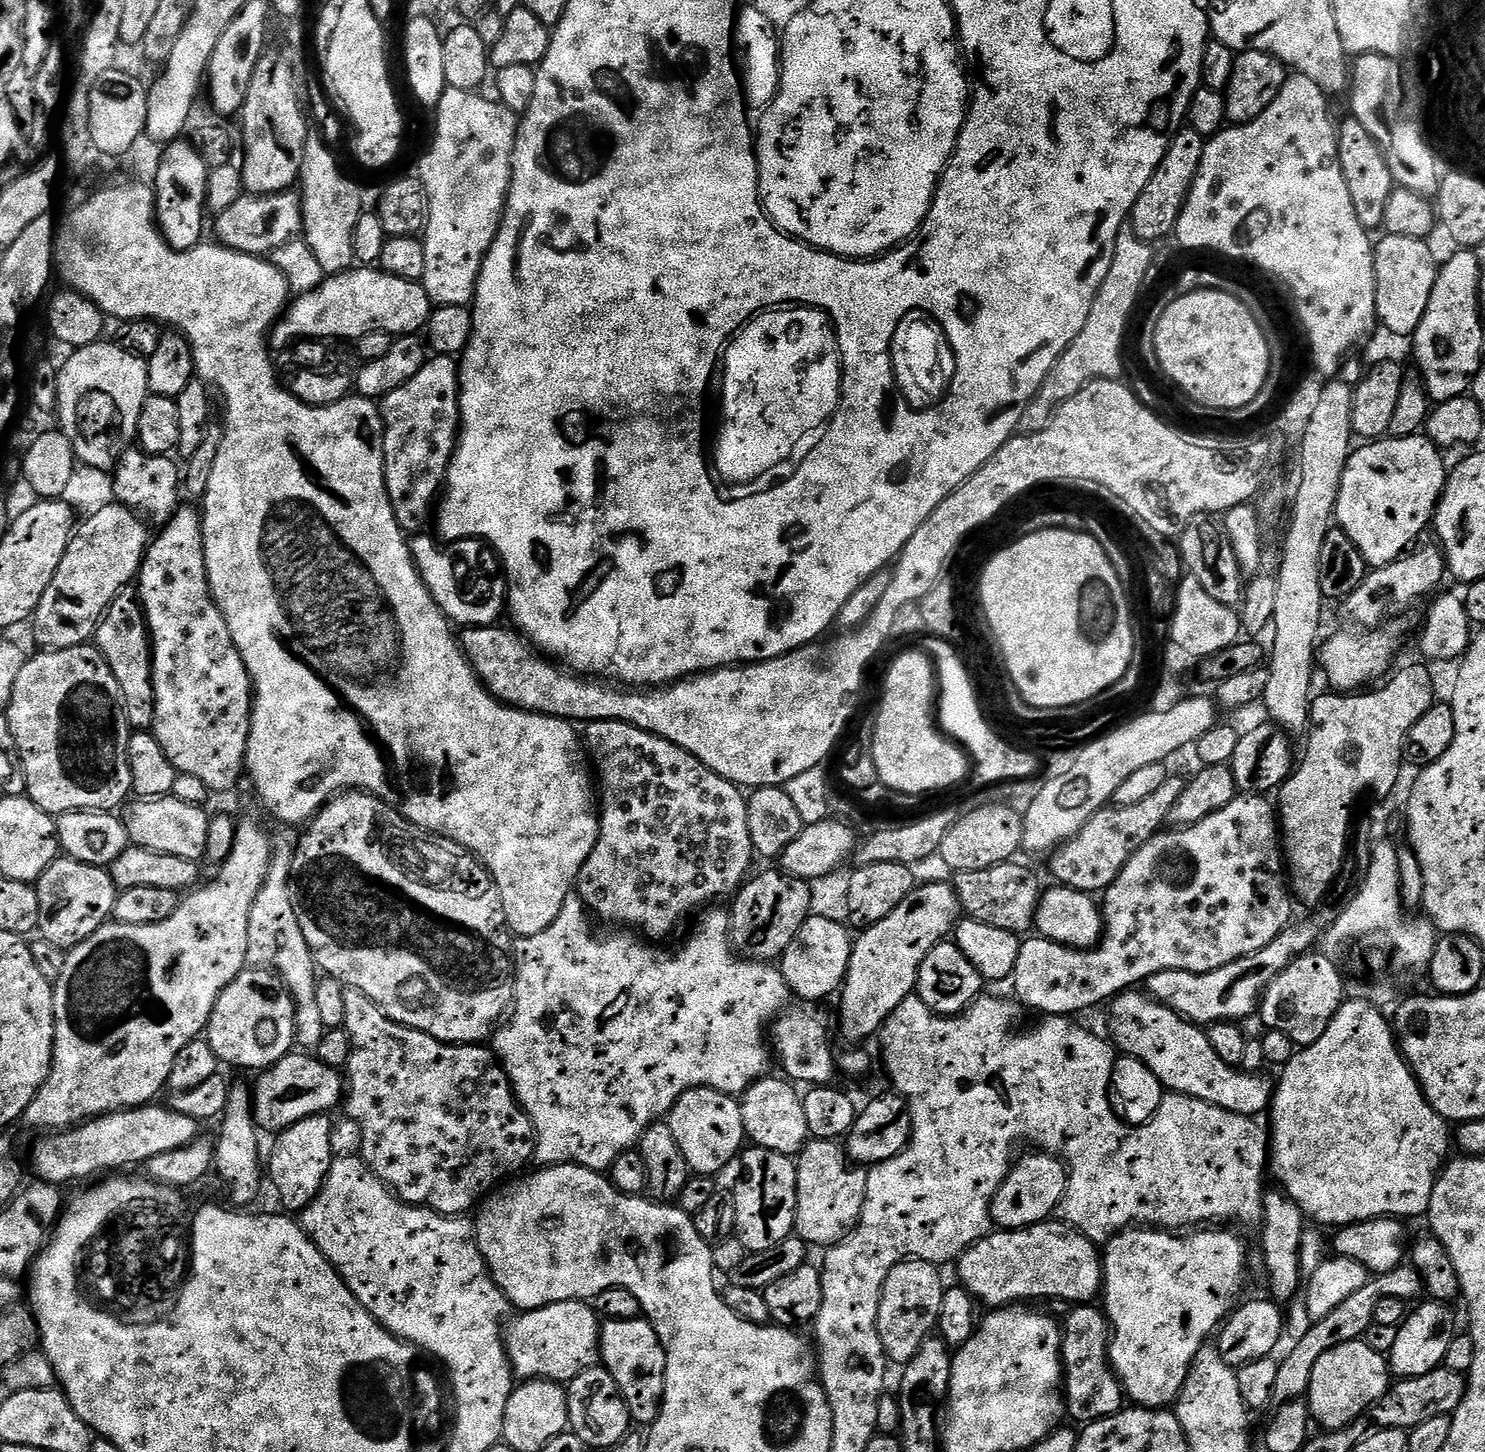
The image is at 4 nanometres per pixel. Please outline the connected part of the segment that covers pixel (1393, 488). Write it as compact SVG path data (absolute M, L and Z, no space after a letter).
M1417 434L1415 436L1398 436L1395 438L1381 438L1375 442L1365 443L1363 446L1357 447L1349 456L1346 462L1346 470L1342 474L1342 482L1338 490L1338 502L1336 503L1335 523L1346 534L1350 534L1350 542L1354 542L1354 546L1358 546L1358 550L1362 550L1364 560L1372 568L1381 568L1390 562L1394 562L1399 556L1403 556L1417 540L1425 535L1424 527L1433 523L1436 514L1436 503L1440 500L1440 495L1444 492L1444 484L1448 481L1449 469L1444 468L1444 460L1441 449L1437 448L1427 435Z

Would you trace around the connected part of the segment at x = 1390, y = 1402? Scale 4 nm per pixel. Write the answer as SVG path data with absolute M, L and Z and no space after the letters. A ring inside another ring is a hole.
M1441 1366L1430 1370L1430 1374L1397 1379L1388 1392L1372 1404L1366 1416L1373 1420L1376 1428L1411 1430L1422 1426L1422 1422L1427 1422L1429 1418L1451 1416L1458 1410L1467 1389L1468 1381L1461 1373Z

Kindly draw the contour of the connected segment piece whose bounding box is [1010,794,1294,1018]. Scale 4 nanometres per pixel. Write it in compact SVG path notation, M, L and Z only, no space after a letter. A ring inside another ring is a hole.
M1237 794L1230 806L1222 806L1210 818L1202 818L1202 822L1191 824L1189 828L1179 830L1162 830L1146 846L1142 846L1126 862L1126 866L1118 874L1118 878L1106 889L1102 896L1102 911L1104 914L1104 935L1095 948L1068 948L1065 944L1055 944L1053 940L1035 938L1025 939L1018 950L1018 962L1014 966L1010 977L1010 984L1016 987L1016 996L1028 1008L1040 1012L1044 1016L1075 1017L1075 1012L1084 1012L1095 1004L1111 1001L1126 992L1143 985L1154 974L1162 974L1166 970L1186 970L1194 974L1206 974L1210 970L1218 970L1222 966L1230 966L1238 958L1246 958L1258 950L1262 950L1283 928L1288 927L1292 916L1294 897L1290 891L1289 881L1286 879L1286 857L1282 851L1282 833L1278 827L1278 812L1267 795Z

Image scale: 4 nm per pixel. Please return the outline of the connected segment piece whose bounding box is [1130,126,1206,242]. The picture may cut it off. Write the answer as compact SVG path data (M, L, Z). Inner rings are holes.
M1187 126L1181 127L1179 132L1172 135L1172 141L1166 150L1166 158L1158 162L1158 170L1154 170L1154 178L1146 182L1146 190L1138 194L1138 202L1134 202L1130 213L1130 227L1139 240L1164 242L1175 233L1176 223L1188 200L1194 178L1198 174L1205 143L1205 136Z

